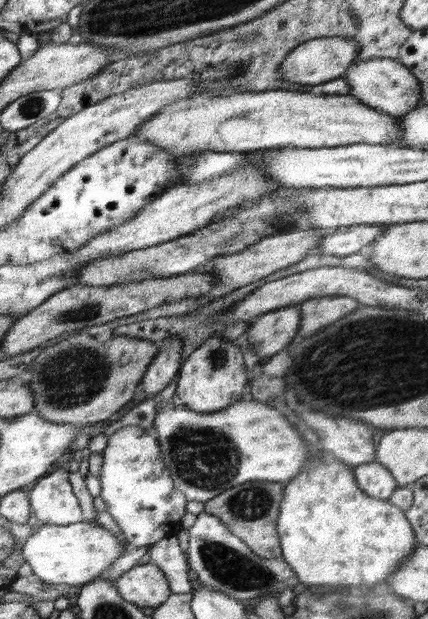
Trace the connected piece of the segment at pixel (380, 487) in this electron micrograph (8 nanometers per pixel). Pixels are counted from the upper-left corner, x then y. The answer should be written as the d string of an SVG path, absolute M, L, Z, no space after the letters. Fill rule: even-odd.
M376 461L356 466L353 473L364 493L372 498L387 501L395 494L395 489L398 487L391 470Z

